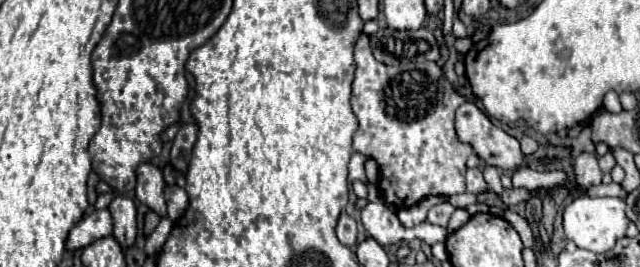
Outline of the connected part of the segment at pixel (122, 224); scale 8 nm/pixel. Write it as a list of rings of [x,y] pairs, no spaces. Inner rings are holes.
[[[117,195],[111,205],[109,213],[113,217],[113,237],[123,245],[133,245],[137,233],[137,209],[131,197]]]

